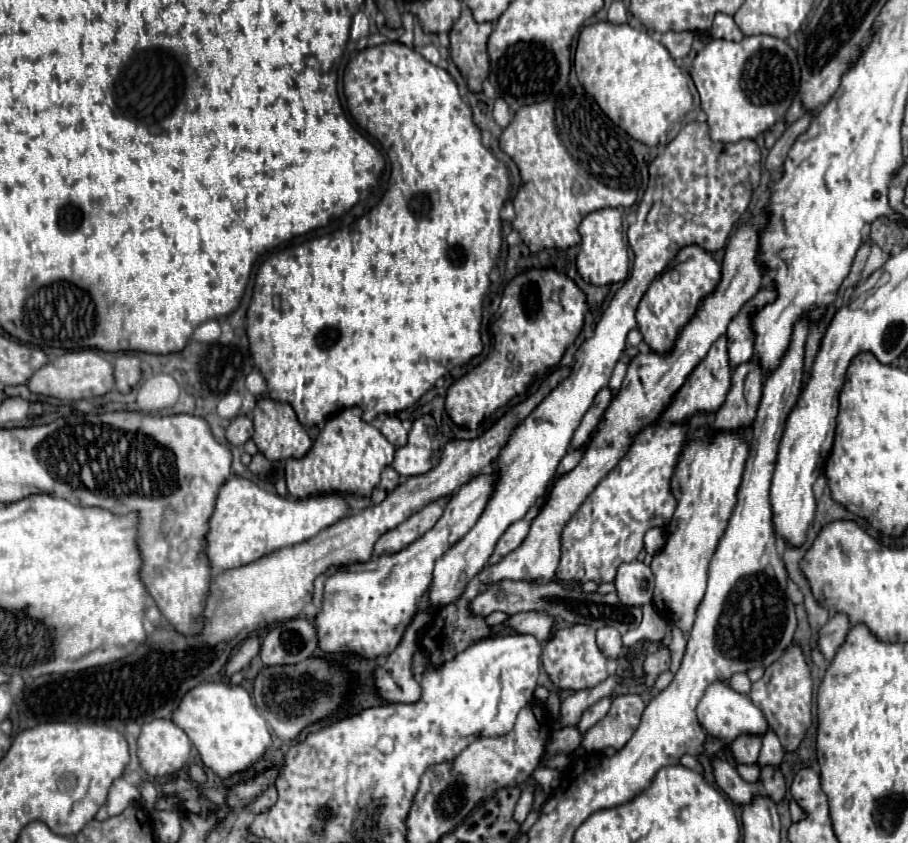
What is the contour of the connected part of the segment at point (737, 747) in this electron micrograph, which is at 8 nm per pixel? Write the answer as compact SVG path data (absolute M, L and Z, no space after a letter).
M744 733L744 735L738 735L738 737L732 741L734 759L736 759L738 763L744 763L744 765L756 765L756 763L758 763L760 747L762 747L760 735Z

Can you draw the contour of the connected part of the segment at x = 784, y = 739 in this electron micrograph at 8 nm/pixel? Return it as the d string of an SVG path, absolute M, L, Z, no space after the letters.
M790 645L790 649L786 649L786 653L766 669L764 677L756 683L752 683L750 691L750 699L754 701L756 707L762 709L762 713L766 715L768 723L772 725L772 729L776 731L784 751L794 751L806 729L812 723L812 679L810 679L810 667L806 663L806 657L802 653L802 649L798 649L796 645Z

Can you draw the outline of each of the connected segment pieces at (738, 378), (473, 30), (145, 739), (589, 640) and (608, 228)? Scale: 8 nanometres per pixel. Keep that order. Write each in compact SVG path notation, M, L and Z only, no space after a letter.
M750 359L738 365L732 373L732 389L726 403L718 409L712 429L734 431L738 427L748 427L754 417L762 397L764 371L758 359Z
M464 5L460 19L450 29L450 57L472 93L482 91L482 81L488 77L486 41L492 33L492 23L476 23L470 9Z
M158 719L142 725L138 737L138 759L150 779L168 777L186 767L192 743L188 735L170 719Z
M572 625L566 629L558 629L550 635L550 639L544 643L544 671L548 679L554 683L556 689L562 691L580 691L590 689L608 679L618 669L618 661L606 657L594 637L594 629L588 625Z
M598 209L588 213L582 219L578 231L582 235L582 243L576 257L576 267L582 279L592 285L610 285L624 281L628 277L628 249L624 245L620 209Z

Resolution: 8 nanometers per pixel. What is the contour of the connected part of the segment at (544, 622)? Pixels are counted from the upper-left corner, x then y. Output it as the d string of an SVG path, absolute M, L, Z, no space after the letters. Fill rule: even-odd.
M514 613L504 621L504 625L518 633L530 633L540 641L546 641L552 629L552 617L546 617L544 613Z

